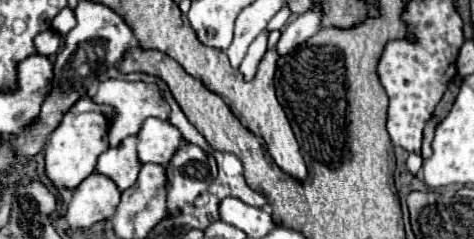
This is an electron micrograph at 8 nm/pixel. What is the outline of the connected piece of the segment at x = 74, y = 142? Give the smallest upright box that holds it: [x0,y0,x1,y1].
[46,94,114,188]

